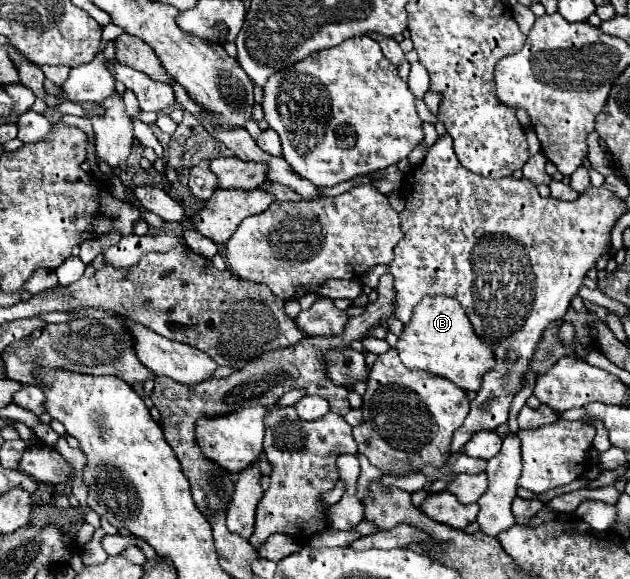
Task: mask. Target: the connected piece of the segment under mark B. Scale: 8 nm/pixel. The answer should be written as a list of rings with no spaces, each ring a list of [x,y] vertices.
[[[445,296],[423,298],[417,304],[409,326],[405,326],[397,342],[397,352],[407,368],[431,372],[455,382],[463,390],[473,392],[481,388],[481,374],[493,368],[493,354],[489,346],[485,346],[485,342],[481,342],[481,338],[477,338],[473,332],[473,326],[469,324],[461,304]]]

